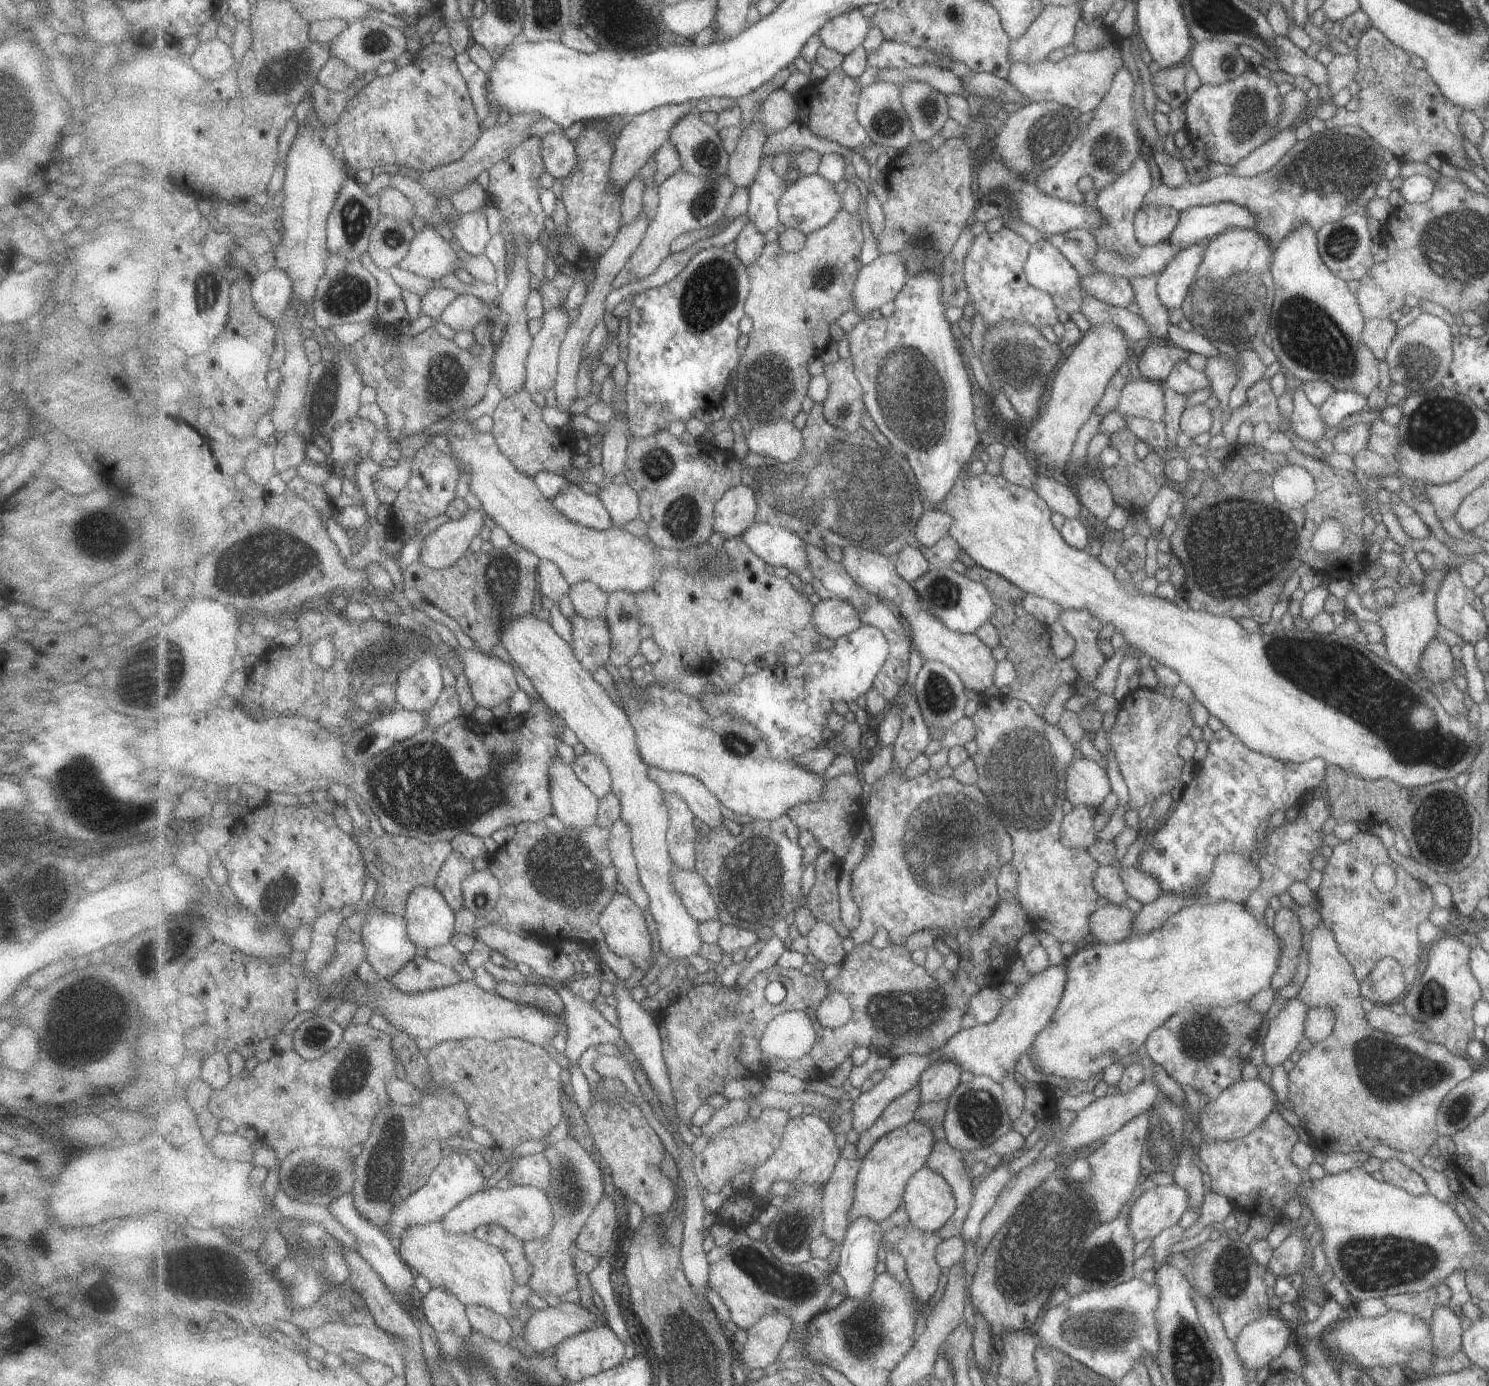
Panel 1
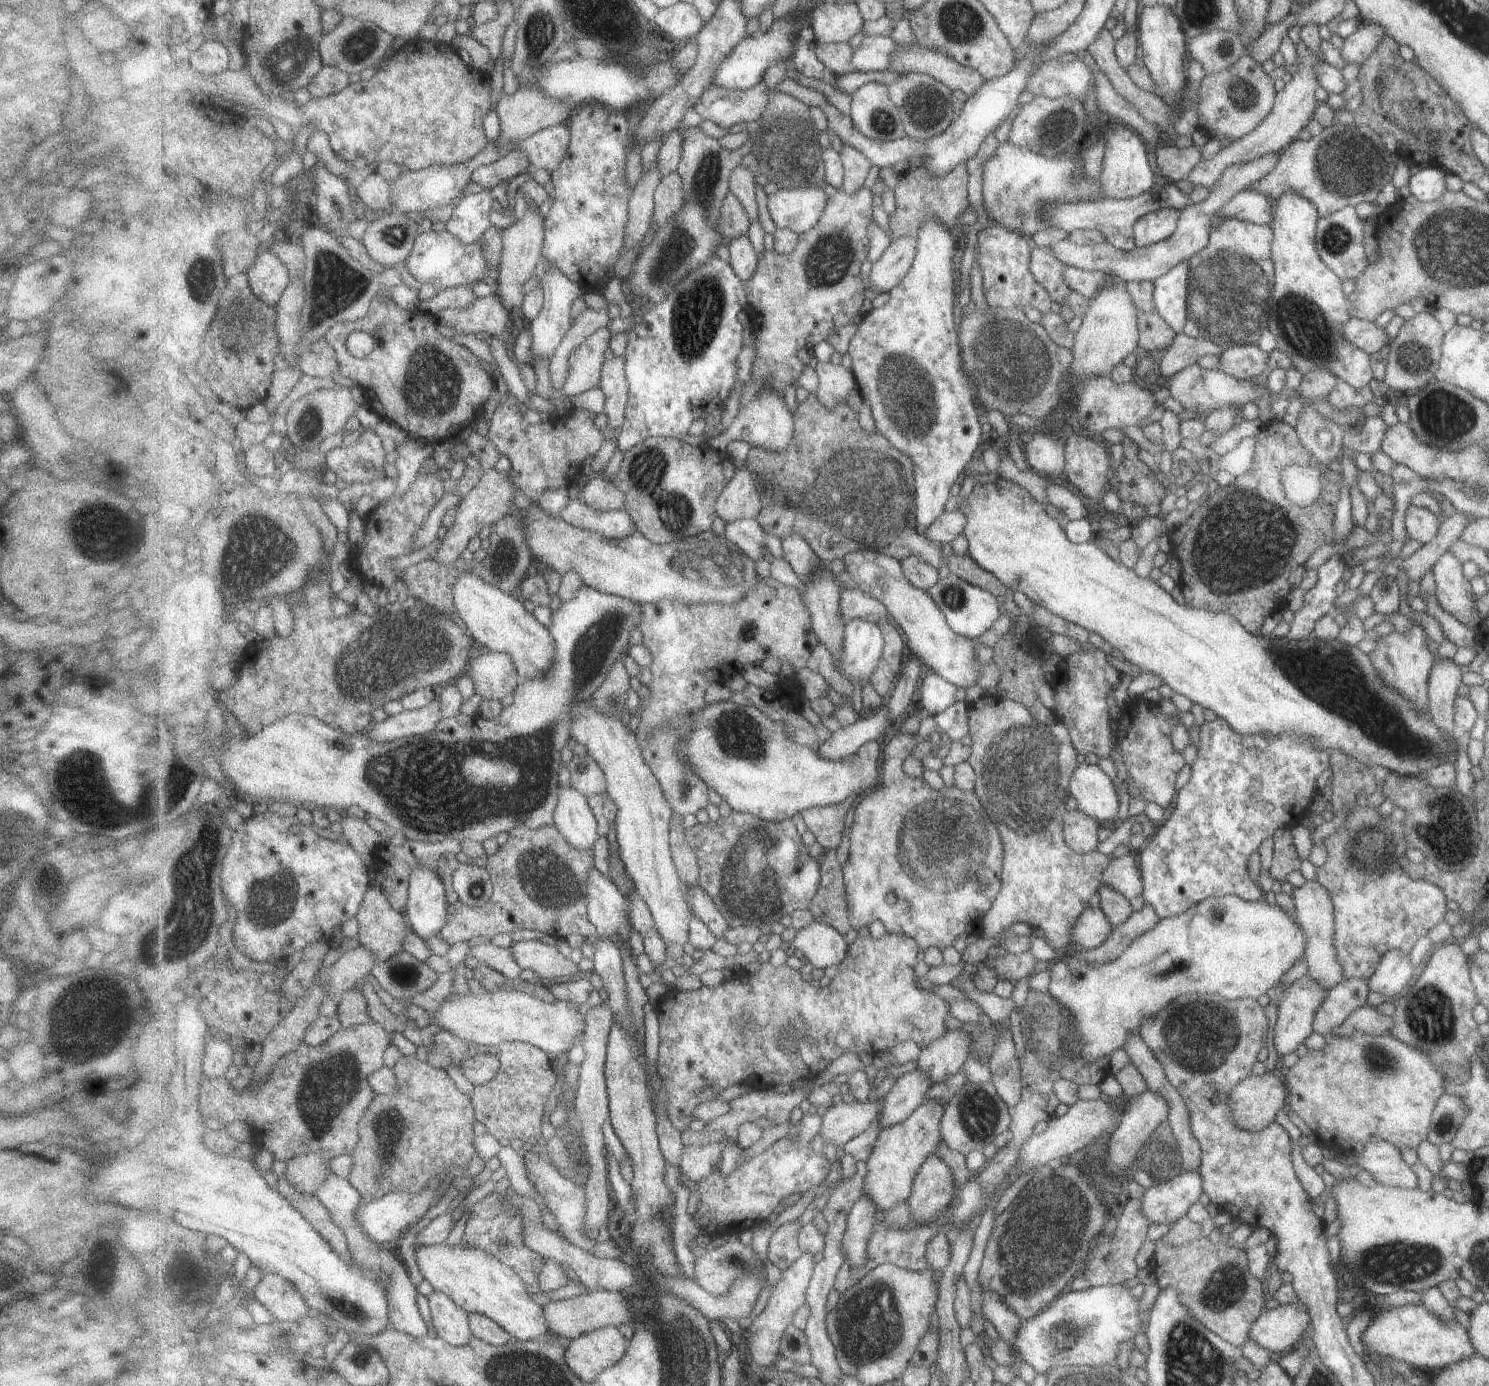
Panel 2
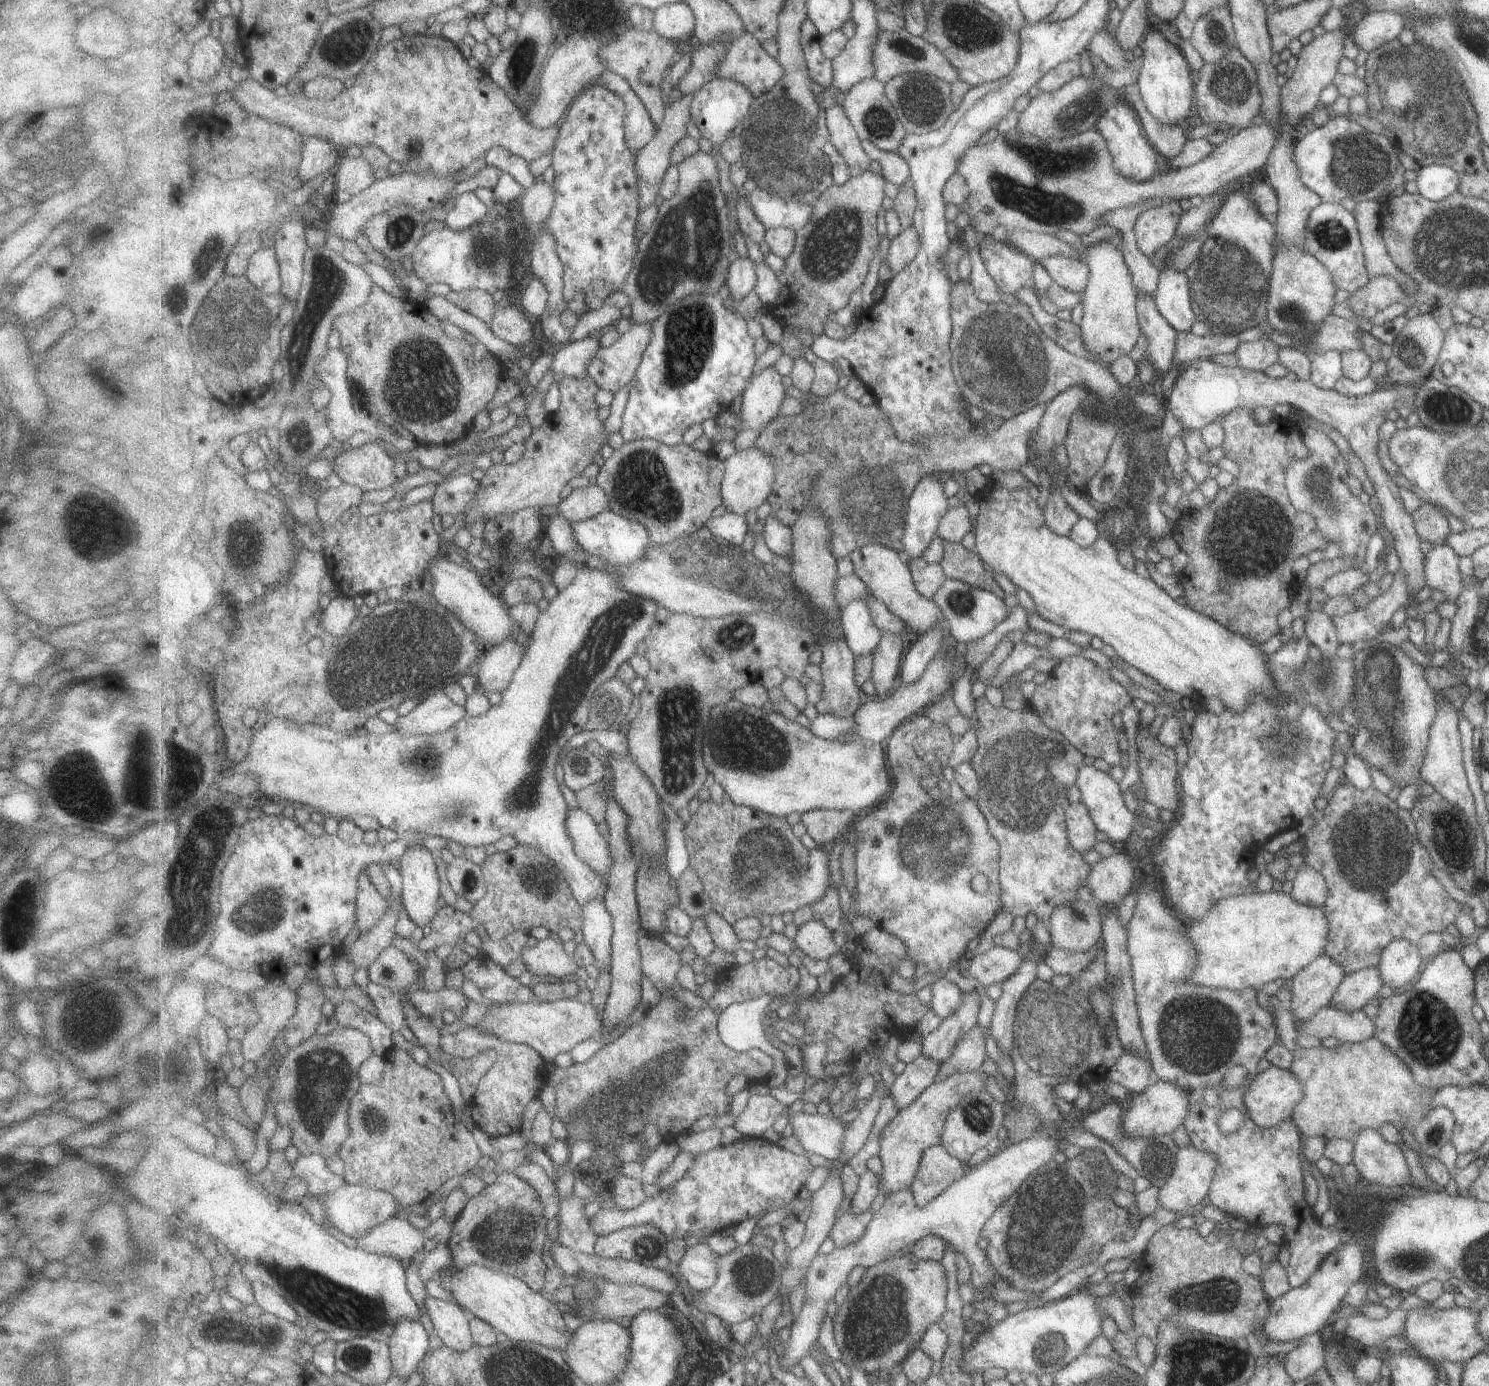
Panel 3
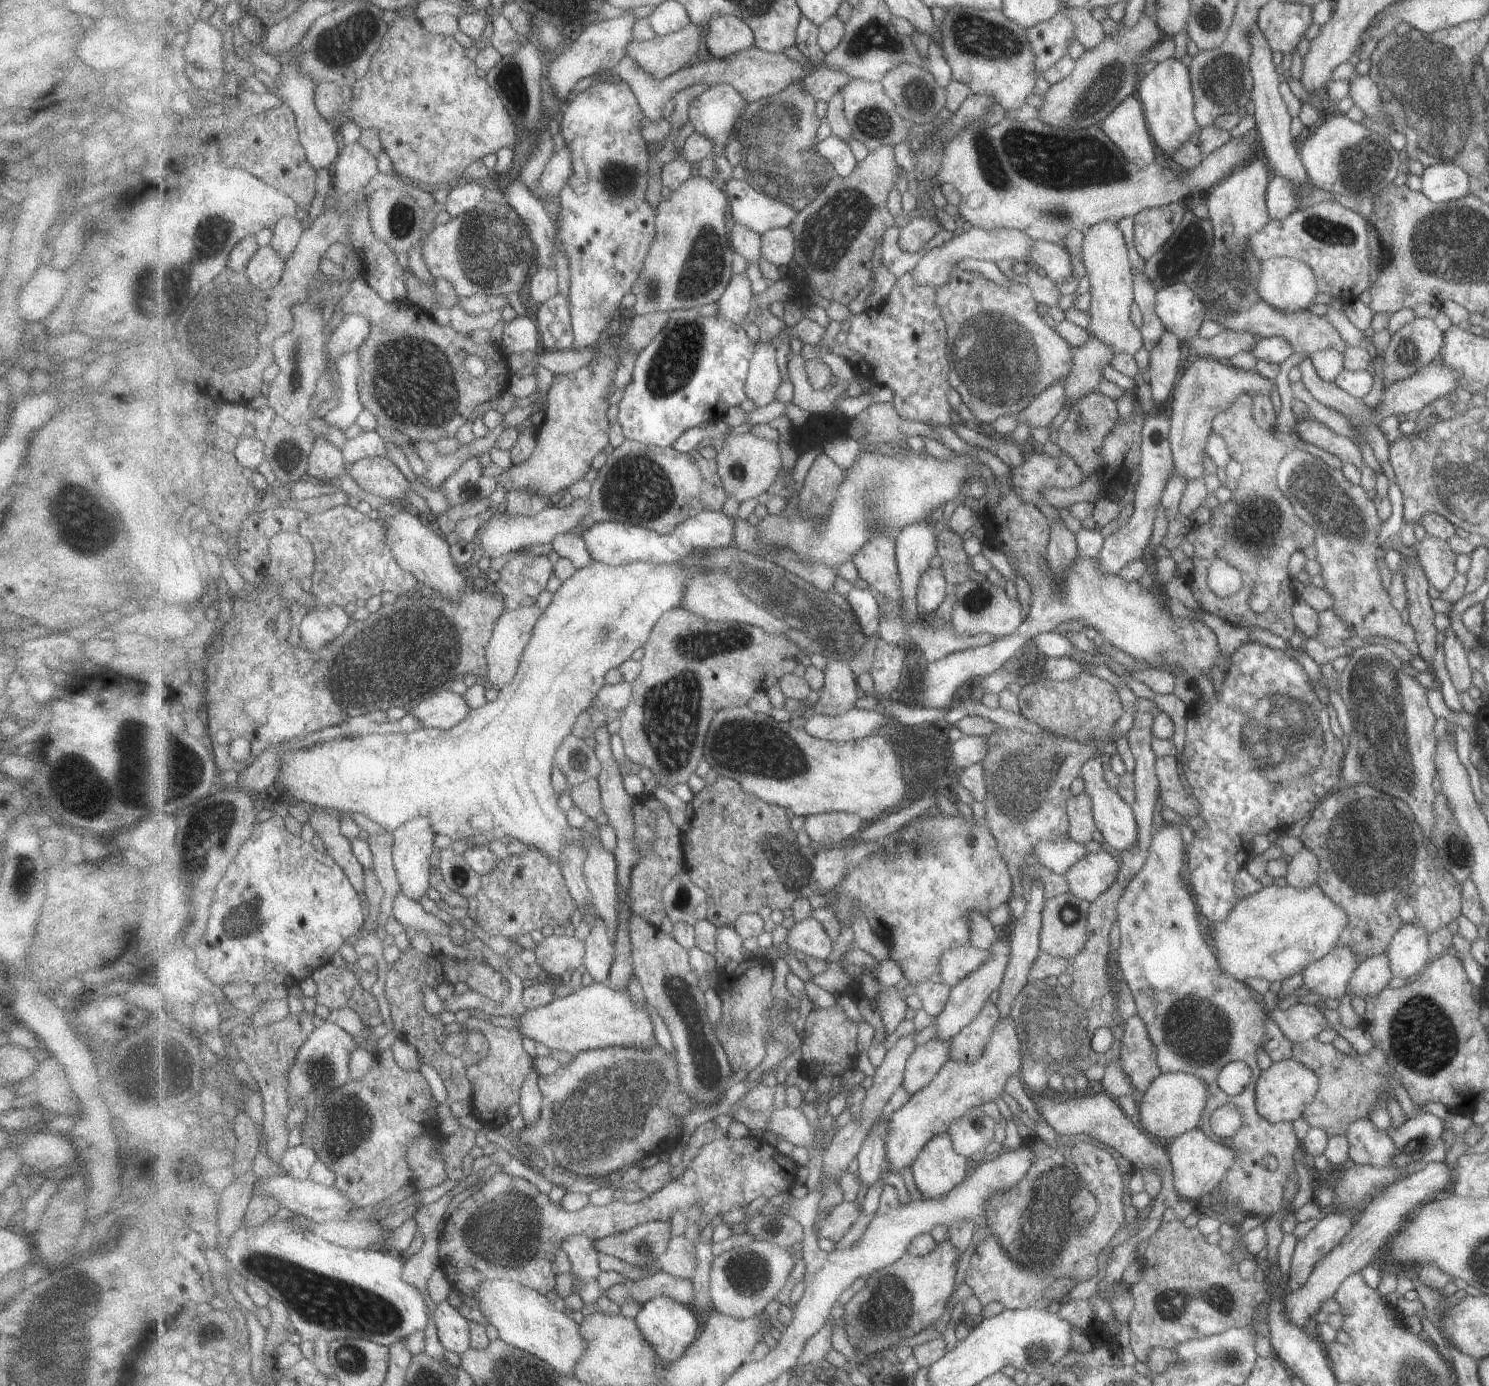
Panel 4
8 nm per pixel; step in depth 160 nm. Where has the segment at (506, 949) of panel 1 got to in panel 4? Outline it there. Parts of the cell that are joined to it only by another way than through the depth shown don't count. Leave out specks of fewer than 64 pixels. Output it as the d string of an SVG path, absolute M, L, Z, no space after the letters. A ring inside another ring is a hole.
M574 936L545 937L537 944L534 952L539 958L539 964L543 966L544 977L558 981L569 971L577 971L584 965L587 942Z

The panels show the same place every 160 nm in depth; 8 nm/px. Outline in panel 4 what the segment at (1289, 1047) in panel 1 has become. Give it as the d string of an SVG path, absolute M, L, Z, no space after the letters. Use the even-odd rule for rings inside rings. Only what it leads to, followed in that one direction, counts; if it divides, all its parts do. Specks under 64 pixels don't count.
M1335 945L1323 958L1309 964L1300 973L1300 986L1322 998L1339 1000L1346 994L1347 982L1361 962L1359 958L1361 956L1357 956L1351 948Z

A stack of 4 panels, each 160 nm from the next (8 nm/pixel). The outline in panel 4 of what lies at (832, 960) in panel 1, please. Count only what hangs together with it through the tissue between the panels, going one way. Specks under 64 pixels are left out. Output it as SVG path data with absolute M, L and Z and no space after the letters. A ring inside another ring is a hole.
M810 917L801 922L795 922L788 930L783 947L789 953L801 952L807 957L826 961L833 952L834 944L823 924L814 917Z

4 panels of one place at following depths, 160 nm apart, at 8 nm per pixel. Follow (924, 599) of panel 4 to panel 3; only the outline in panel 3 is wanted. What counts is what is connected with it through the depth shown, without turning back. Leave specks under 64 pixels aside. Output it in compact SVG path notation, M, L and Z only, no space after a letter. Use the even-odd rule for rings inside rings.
M922 557L908 563L912 570L916 589L927 598L933 599L936 592L948 580L941 563L926 562Z

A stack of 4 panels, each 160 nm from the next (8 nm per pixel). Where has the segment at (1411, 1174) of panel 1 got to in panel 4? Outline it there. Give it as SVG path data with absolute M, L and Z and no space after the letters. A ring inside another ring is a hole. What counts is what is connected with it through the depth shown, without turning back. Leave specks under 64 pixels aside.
M1357 1118L1345 1130L1349 1162L1370 1166L1391 1167L1393 1144L1383 1130L1377 1129L1369 1120Z

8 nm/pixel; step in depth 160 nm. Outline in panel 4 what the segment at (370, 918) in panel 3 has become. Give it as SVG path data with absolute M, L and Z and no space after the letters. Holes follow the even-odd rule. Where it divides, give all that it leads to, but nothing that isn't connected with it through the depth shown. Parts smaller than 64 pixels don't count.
M307 807L307 811L309 825L314 834L317 834L323 841L324 848L343 868L356 891L366 893L367 870L353 854L350 840L343 836L339 830L339 822L341 822L343 814L339 810L322 807Z

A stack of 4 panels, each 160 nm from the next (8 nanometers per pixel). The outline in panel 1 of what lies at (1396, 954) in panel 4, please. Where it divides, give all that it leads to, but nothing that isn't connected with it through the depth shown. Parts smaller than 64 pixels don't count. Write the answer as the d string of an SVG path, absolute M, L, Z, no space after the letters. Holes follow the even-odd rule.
M1381 958L1360 983L1361 999L1387 1006L1398 1001L1407 991L1403 972L1404 969L1393 958Z

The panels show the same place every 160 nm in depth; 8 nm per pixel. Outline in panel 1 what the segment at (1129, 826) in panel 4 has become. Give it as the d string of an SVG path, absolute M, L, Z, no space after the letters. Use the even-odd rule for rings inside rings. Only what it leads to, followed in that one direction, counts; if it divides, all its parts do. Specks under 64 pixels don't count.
M1082 756L1068 766L1065 774L1066 799L1075 806L1093 806L1107 796L1107 774L1105 770L1095 764L1093 760L1086 760Z

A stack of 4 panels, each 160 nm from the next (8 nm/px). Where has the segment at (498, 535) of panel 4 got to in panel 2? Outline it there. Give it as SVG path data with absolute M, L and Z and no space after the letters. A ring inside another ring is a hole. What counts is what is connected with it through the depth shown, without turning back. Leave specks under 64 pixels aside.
M592 478L582 487L579 499L602 511L623 511L626 508L626 494L613 482Z

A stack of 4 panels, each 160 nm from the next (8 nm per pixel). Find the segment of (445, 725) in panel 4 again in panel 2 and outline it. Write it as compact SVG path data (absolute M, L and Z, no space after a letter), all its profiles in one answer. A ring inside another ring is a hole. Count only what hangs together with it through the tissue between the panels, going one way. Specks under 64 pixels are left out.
M439 699L420 709L403 710L396 715L387 717L383 722L374 723L366 732L375 742L388 743L402 739L403 737L420 736L436 728L443 720Z

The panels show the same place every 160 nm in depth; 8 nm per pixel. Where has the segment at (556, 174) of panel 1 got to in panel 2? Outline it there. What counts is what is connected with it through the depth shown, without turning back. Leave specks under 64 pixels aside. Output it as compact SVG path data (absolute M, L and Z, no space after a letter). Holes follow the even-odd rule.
M568 122L547 127L516 144L515 149L527 153L532 169L544 168L552 173L564 161L572 134Z

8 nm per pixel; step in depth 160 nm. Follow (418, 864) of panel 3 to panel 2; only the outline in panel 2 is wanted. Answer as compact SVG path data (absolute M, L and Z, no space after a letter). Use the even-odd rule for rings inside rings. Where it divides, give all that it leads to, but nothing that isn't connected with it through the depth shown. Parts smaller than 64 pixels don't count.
M427 867L413 870L405 908L406 916L417 936L437 936L447 924L448 898L439 874Z

